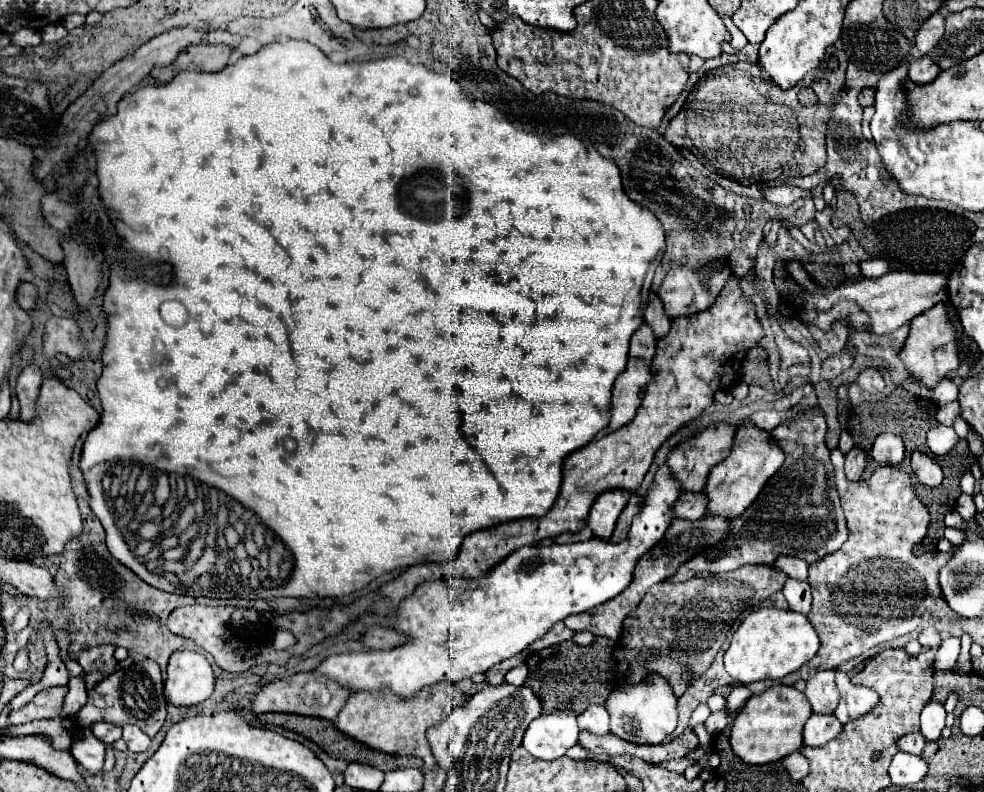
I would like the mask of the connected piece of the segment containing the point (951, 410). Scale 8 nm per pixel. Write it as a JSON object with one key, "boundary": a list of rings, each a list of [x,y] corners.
{"boundary":[[[953,401],[953,403],[947,403],[947,405],[939,407],[937,413],[935,413],[935,419],[937,419],[939,423],[943,423],[943,425],[953,425],[953,419],[955,419],[959,413],[961,413],[959,401]]]}

